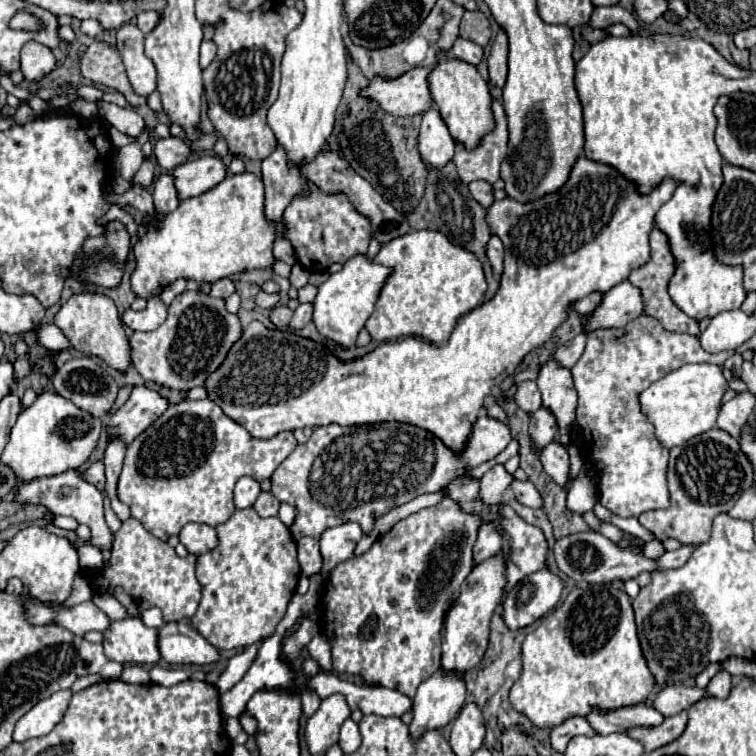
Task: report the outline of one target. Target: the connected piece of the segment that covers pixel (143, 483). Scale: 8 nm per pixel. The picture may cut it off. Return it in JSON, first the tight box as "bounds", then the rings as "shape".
{"bounds":[117,401,297,541],"shape":[[[181,401],[169,405],[169,409],[127,447],[117,483],[117,497],[131,509],[131,515],[161,541],[177,535],[191,521],[217,527],[225,523],[236,509],[233,501],[235,483],[245,475],[259,483],[269,479],[295,447],[297,441],[291,431],[283,431],[267,441],[255,439],[239,423],[229,419],[213,401]]]}

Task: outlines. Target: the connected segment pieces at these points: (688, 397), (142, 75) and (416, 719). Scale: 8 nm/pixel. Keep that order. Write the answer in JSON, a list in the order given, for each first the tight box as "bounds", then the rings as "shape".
[{"bounds":[639,363,729,449],"shape":[[[697,363],[697,365],[683,365],[681,369],[669,373],[667,377],[651,383],[651,387],[639,395],[639,401],[643,413],[655,427],[657,439],[671,449],[675,445],[683,445],[691,437],[697,437],[699,433],[713,429],[719,415],[721,399],[727,391],[729,383],[723,377],[721,365]]]},{"bounds":[117,23,157,95],"shape":[[[125,23],[117,29],[117,49],[123,57],[127,77],[139,95],[149,95],[157,87],[157,73],[151,59],[143,53],[143,33],[133,25]]]},{"bounds":[411,669,465,737],"shape":[[[439,669],[423,681],[413,697],[411,735],[419,737],[427,729],[443,729],[465,703],[465,681],[459,671]]]}]

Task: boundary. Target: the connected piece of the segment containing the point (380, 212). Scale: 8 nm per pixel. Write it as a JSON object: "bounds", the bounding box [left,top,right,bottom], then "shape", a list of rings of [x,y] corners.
{"bounds":[301,149,411,243],"shape":[[[327,149],[327,151],[321,151],[321,153],[315,157],[315,161],[309,163],[309,165],[305,165],[301,171],[303,171],[303,175],[305,175],[307,179],[311,179],[321,191],[325,191],[325,193],[345,193],[345,195],[351,199],[351,203],[355,205],[355,209],[371,219],[371,227],[373,227],[373,229],[371,229],[371,235],[373,235],[375,239],[379,239],[381,243],[387,243],[387,241],[391,241],[391,239],[395,239],[395,237],[405,235],[405,233],[411,231],[411,225],[409,225],[407,217],[401,215],[397,209],[393,209],[393,207],[371,187],[369,181],[365,181],[361,175],[357,175],[357,173],[349,167],[349,163],[339,157],[337,151],[329,151],[329,149]]]}

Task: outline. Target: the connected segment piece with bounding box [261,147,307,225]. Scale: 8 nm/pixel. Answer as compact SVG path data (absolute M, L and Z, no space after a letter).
M275 147L273 153L263 159L261 171L265 185L265 217L269 223L277 225L281 223L289 201L307 191L307 187L301 181L301 173L289 165L283 147Z

